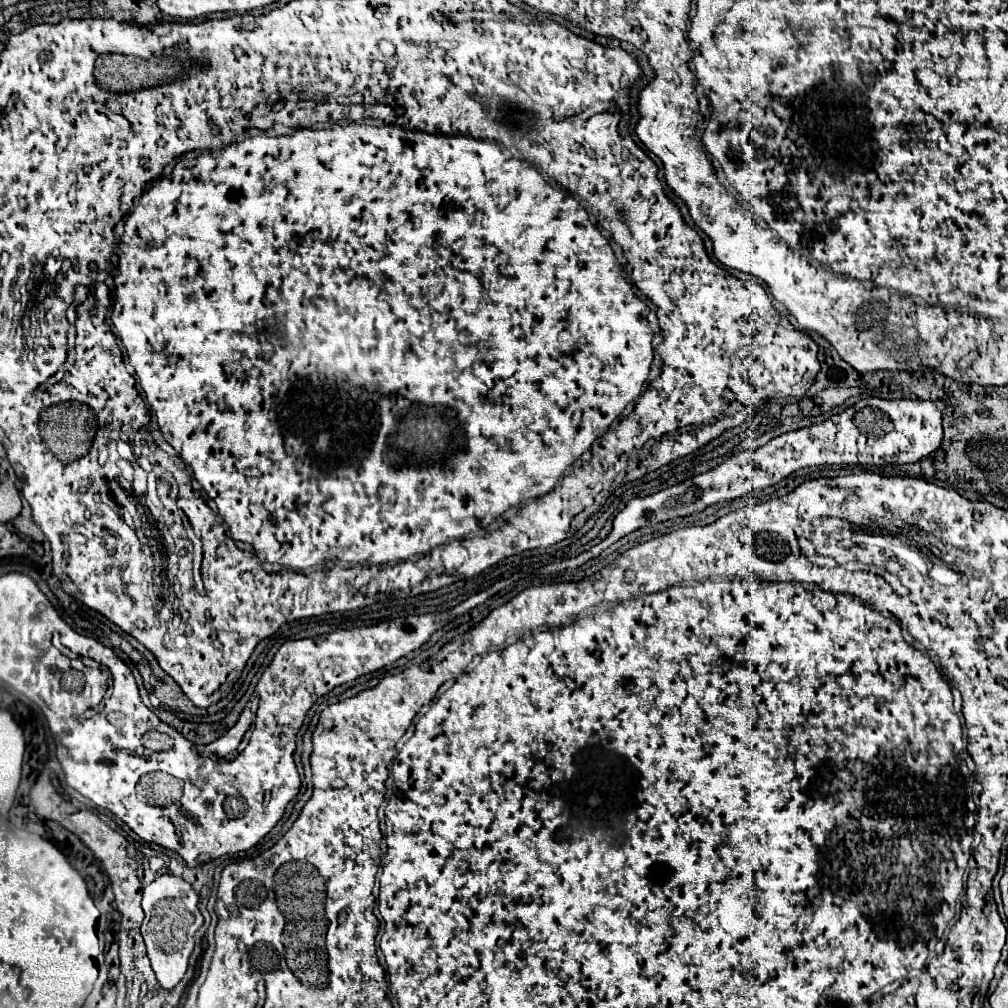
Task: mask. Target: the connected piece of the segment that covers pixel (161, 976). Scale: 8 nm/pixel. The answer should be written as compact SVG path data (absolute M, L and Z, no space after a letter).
M161 874L143 888L143 912L145 920L141 924L141 934L147 944L153 972L163 988L175 988L185 976L193 952L193 936L203 924L203 916L197 908L197 894L183 878Z

